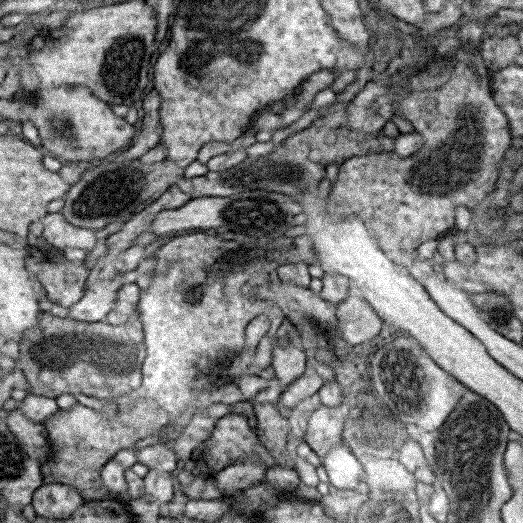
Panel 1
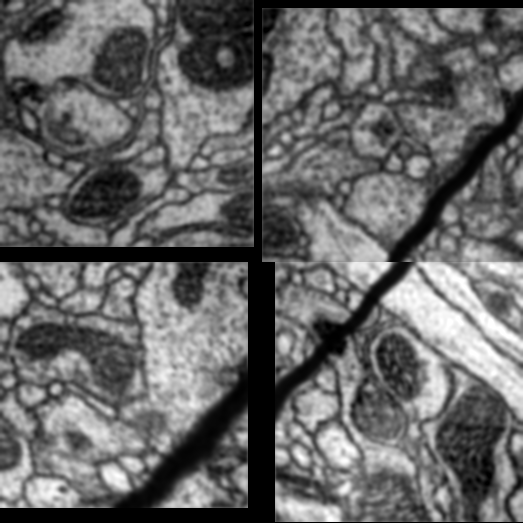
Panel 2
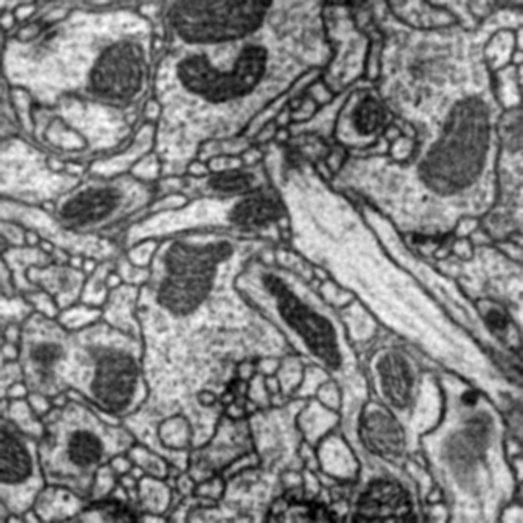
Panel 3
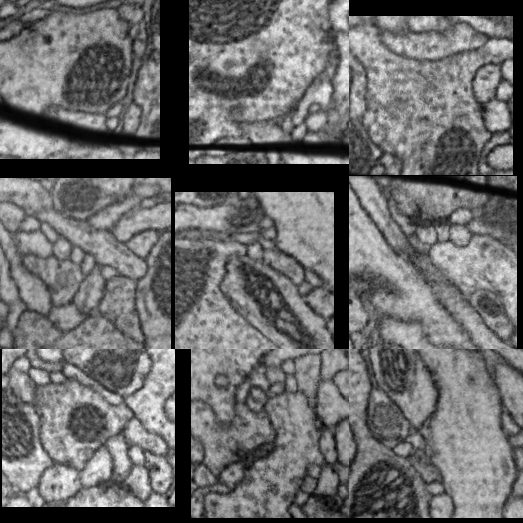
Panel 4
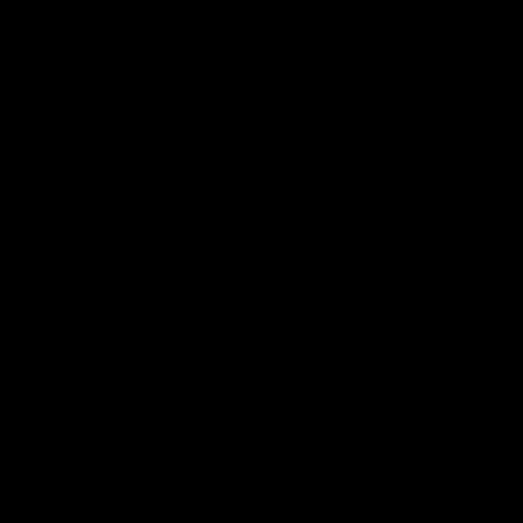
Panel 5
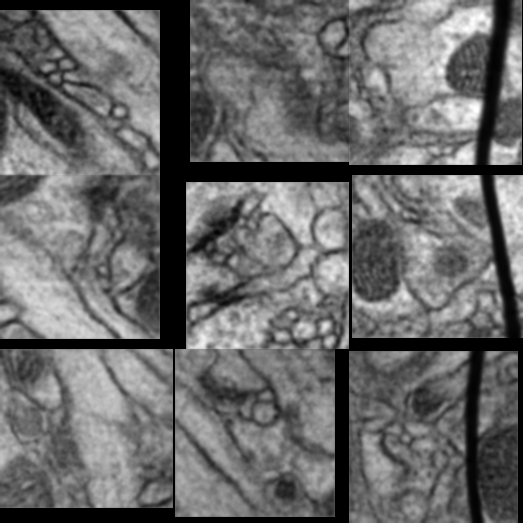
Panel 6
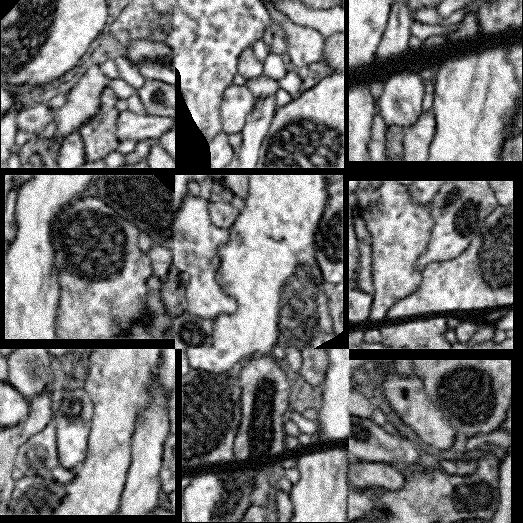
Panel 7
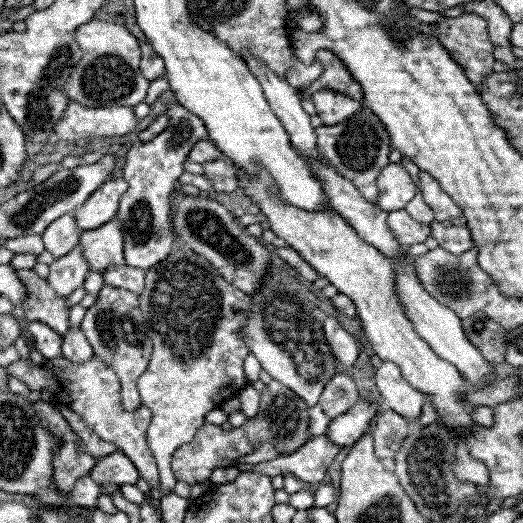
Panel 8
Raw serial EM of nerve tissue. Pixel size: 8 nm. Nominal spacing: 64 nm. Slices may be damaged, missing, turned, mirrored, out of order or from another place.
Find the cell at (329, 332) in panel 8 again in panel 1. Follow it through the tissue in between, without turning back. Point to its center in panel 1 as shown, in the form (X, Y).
(301, 390)

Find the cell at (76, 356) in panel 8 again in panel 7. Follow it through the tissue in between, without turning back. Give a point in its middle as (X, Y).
(422, 190)

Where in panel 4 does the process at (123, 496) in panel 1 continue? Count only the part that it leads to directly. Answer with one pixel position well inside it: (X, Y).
(98, 472)

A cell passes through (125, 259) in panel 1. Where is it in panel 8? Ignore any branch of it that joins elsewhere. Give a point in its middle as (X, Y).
(153, 168)

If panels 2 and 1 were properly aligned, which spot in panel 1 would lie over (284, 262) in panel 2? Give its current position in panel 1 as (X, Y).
(259, 253)

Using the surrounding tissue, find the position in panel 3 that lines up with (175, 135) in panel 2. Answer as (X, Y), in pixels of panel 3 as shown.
(173, 140)

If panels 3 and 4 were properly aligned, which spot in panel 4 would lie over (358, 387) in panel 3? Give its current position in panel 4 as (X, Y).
(359, 374)

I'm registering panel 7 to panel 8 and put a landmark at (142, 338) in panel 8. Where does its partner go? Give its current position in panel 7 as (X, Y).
(465, 236)

